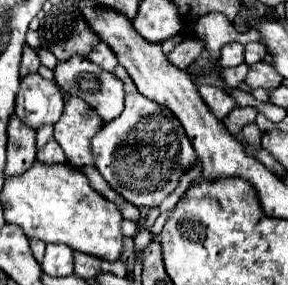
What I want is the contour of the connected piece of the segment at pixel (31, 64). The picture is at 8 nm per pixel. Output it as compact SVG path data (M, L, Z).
M25 45L23 47L23 61L21 61L21 77L29 75L29 73L35 73L37 67L39 67L37 53L29 45Z

